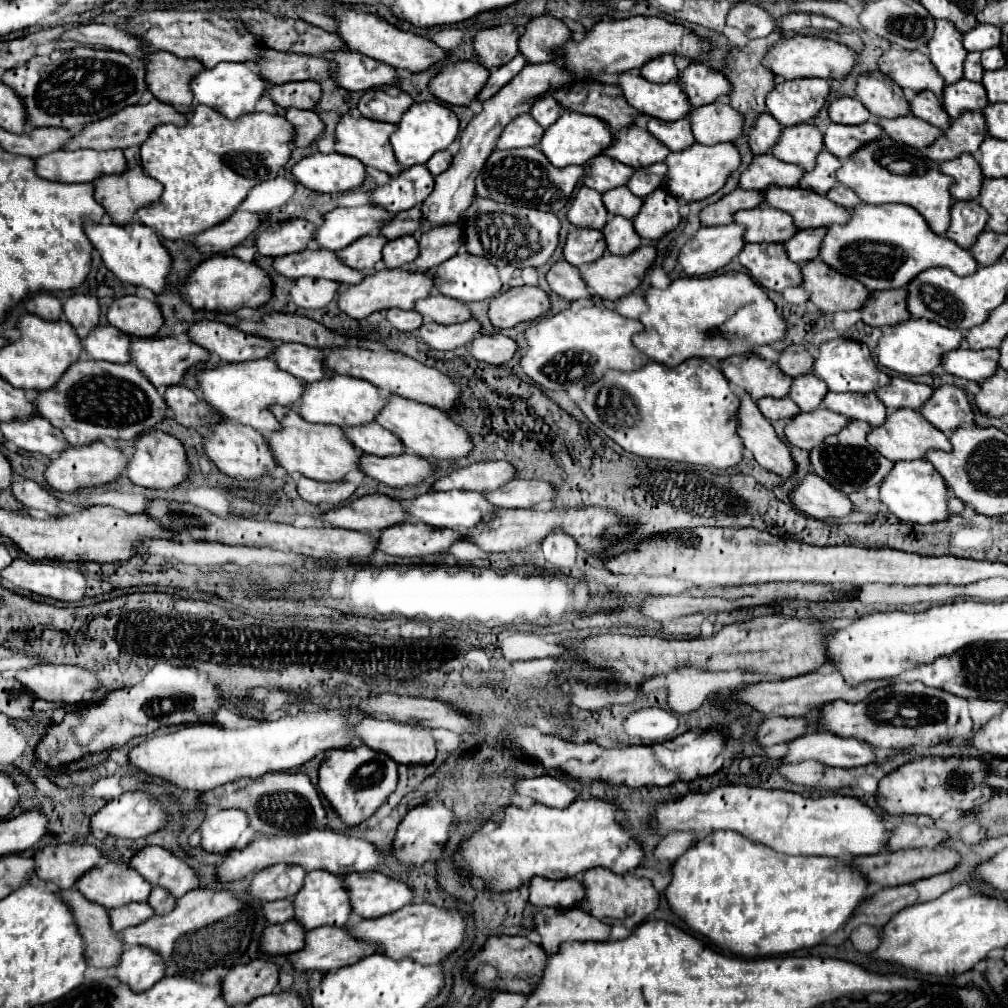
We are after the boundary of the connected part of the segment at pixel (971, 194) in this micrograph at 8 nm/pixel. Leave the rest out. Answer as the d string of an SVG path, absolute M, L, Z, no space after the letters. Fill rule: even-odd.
M960 155L958 159L952 159L952 161L946 161L940 165L940 169L954 177L954 185L950 189L952 197L956 201L972 201L972 199L978 199L978 193L980 193L980 187L982 187L982 169L978 169L978 161L974 159L974 155Z

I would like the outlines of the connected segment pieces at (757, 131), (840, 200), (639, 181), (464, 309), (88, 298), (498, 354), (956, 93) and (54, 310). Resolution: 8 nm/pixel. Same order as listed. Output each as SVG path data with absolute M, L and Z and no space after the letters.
M764 113L758 117L754 129L750 131L750 149L754 155L762 155L762 153L770 153L770 149L778 143L782 125L770 115Z
M836 185L832 191L826 193L826 197L832 199L834 203L838 203L838 205L848 207L848 209L852 209L854 205L860 205L862 203L862 199L850 187L844 187L844 185Z
M654 163L634 173L628 181L628 189L638 197L648 197L648 193L662 187L662 177L666 177L666 163Z
M430 295L426 299L420 299L416 303L416 311L422 313L426 321L436 321L444 325L464 323L472 319L472 313L466 303L456 301L452 297L444 297L444 295Z
M72 295L64 303L64 315L84 339L100 323L100 303L94 295Z
M480 335L472 341L470 351L476 359L490 365L506 365L518 351L518 343L506 335Z
M962 79L944 89L942 103L944 103L946 113L954 119L958 117L958 113L982 111L990 101L986 97L986 89L982 83L972 83L972 81Z
M36 293L26 301L26 311L42 317L44 321L56 321L62 315L62 303L50 293Z

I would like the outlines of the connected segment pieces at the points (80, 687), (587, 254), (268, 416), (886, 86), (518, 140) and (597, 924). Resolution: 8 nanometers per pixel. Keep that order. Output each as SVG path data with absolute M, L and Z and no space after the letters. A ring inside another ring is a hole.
M34 665L30 669L22 669L16 673L16 679L22 687L26 687L36 699L44 701L64 701L64 703L82 703L92 697L92 691L98 687L96 675L82 667L72 665Z
M572 227L564 245L564 259L574 267L582 267L586 263L594 263L596 259L600 259L604 251L606 241L602 237L602 231Z
M270 359L246 361L246 363L222 363L216 369L208 369L198 375L198 383L202 387L202 397L208 401L218 413L226 419L236 421L240 425L254 427L256 431L264 433L266 437L280 429L278 419L270 413L270 405L296 405L302 397L304 383L290 373L282 373L278 365Z
M880 71L862 75L858 79L856 93L862 105L876 117L894 119L910 115L910 103L904 97L900 85L896 85L890 77Z
M520 115L506 129L502 131L496 149L514 149L514 147L532 147L538 145L538 139L542 139L544 129L530 119L528 115Z
M542 907L534 915L534 929L542 937L542 949L556 953L564 941L608 941L608 925L582 909Z

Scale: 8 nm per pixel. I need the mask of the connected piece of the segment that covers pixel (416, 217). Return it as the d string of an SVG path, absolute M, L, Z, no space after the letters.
M420 207L400 211L394 215L394 219L382 227L382 235L392 239L392 237L404 237L404 235L414 235L418 229L422 229L422 211Z

